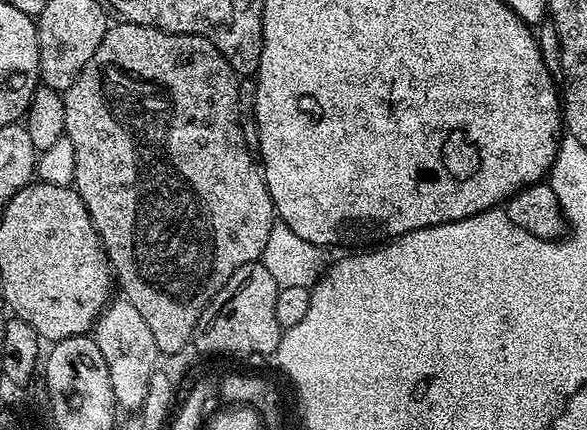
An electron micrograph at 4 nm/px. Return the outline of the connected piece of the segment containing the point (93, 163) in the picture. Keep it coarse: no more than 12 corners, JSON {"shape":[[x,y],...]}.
{"shape":[[115,21],[62,94],[121,297],[178,353],[261,259],[239,75]]}

